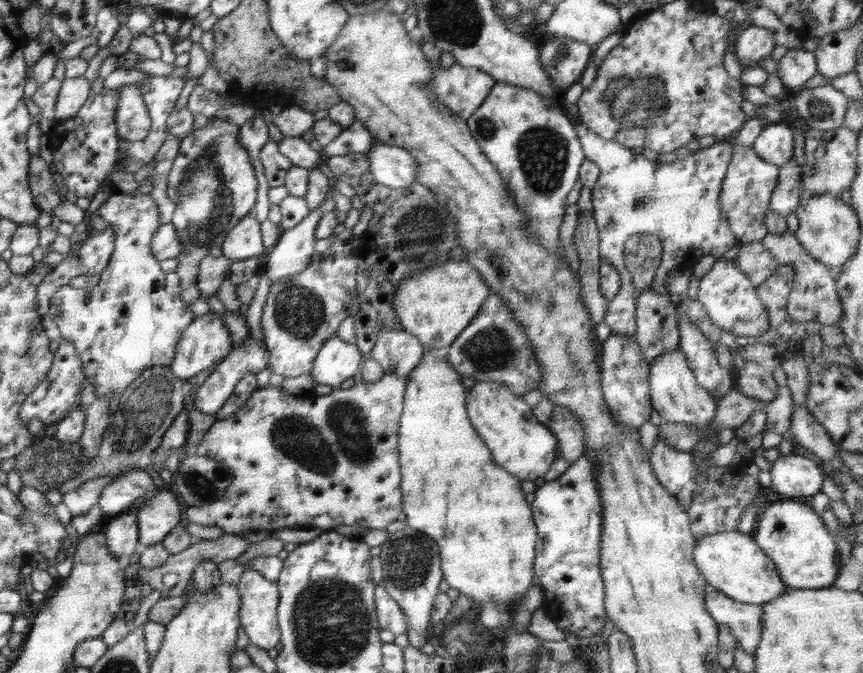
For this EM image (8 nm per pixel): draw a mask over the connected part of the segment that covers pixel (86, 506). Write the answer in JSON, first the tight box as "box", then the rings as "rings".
{"box":[62,476,114,516],"rings":[[[106,476],[92,480],[86,480],[76,490],[66,492],[62,495],[62,502],[68,508],[68,512],[74,516],[86,514],[94,506],[102,495],[102,488],[108,485],[114,477]]]}

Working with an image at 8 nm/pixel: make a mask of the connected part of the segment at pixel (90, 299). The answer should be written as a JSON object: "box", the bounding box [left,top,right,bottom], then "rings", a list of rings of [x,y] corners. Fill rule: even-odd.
{"box":[47,191,195,416],"rings":[[[114,191],[96,213],[110,222],[116,232],[114,254],[94,288],[79,289],[70,284],[60,287],[47,314],[59,326],[61,336],[75,344],[87,376],[85,386],[96,386],[96,400],[111,400],[109,414],[113,416],[121,394],[126,388],[132,388],[142,373],[155,366],[171,364],[184,329],[195,317],[190,312],[190,303],[165,295],[165,274],[160,269],[160,261],[152,253],[152,238],[156,234],[156,228],[162,226],[158,204],[144,195],[128,197]]]}

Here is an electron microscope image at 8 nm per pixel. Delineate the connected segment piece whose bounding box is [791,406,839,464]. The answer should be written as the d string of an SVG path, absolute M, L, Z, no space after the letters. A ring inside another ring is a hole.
M796 407L792 414L791 430L800 446L804 446L820 457L823 462L836 464L838 461L837 444L828 432L809 414L804 407Z

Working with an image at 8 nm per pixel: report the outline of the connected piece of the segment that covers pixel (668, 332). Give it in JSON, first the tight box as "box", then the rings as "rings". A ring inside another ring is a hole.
{"box":[633,286,680,366],"rings":[[[652,286],[636,294],[636,332],[633,335],[648,366],[664,352],[680,347],[676,306],[670,295],[659,295]]]}

